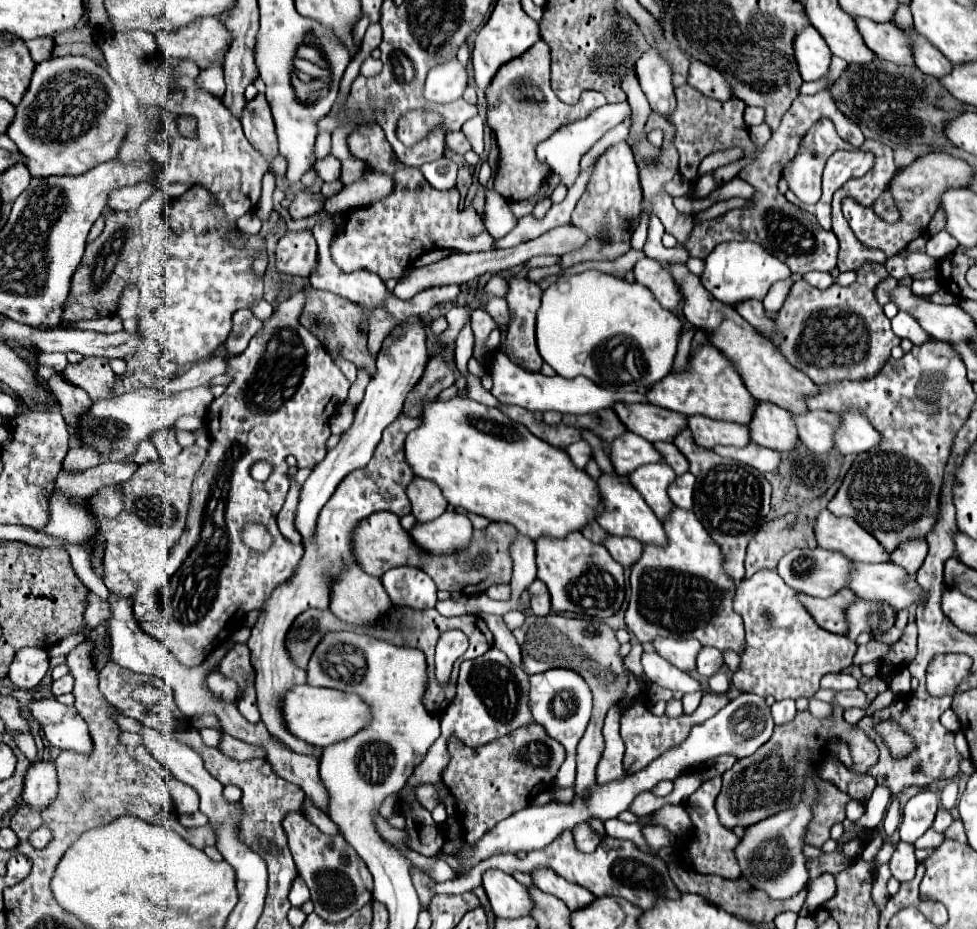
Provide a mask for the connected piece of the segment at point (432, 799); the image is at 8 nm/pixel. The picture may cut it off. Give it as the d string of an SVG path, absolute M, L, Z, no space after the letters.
M416 785L416 789L414 789L414 793L416 793L416 799L418 799L418 803L424 807L424 809L434 809L440 801L438 801L438 795L436 795L436 791L434 791L434 785Z

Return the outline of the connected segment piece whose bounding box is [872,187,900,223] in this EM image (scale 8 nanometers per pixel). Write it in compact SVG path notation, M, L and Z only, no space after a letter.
M887 187L886 191L872 205L874 212L889 223L895 223L900 218L892 198L890 189Z

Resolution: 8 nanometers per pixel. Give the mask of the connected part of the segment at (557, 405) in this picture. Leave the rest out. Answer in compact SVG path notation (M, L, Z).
M494 351L494 357L490 359L490 369L494 371L494 391L492 395L504 403L504 405L518 405L524 407L528 411L558 411L558 413L594 413L606 407L612 407L612 403L616 401L630 401L630 403L638 403L638 401L646 401L644 395L640 393L626 393L626 395L618 395L612 391L606 391L604 387L594 385L590 379L586 377L574 377L574 379L564 379L560 375L554 377L546 377L542 373L532 373L532 371L524 371L518 365L514 365L504 351Z

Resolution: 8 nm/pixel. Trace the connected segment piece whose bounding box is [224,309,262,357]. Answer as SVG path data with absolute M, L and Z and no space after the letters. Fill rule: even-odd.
M240 309L240 311L236 311L236 313L234 313L232 331L230 331L230 335L228 335L226 343L224 343L226 355L230 355L230 357L240 355L240 353L248 347L252 335L254 335L260 327L262 327L262 321L260 321L250 309Z

